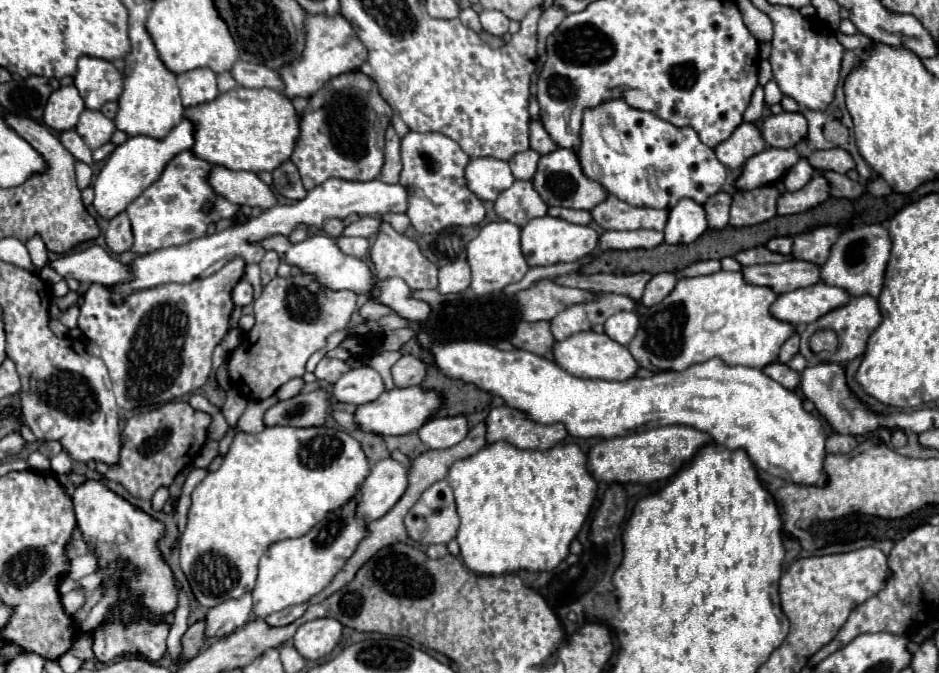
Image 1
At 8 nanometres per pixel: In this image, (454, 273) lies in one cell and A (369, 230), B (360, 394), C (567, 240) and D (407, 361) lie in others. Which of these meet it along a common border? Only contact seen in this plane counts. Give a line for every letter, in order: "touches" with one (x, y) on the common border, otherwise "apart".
A: apart
B: apart
C: apart
D: apart

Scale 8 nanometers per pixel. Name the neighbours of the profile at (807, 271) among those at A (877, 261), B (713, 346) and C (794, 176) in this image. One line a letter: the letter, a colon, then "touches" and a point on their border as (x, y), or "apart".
A: touches (820, 273)
B: touches (757, 284)
C: apart

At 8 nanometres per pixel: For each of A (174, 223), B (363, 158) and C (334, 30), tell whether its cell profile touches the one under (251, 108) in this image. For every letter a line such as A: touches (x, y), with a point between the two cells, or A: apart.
A: touches (201, 157)
B: touches (296, 137)
C: touches (284, 96)

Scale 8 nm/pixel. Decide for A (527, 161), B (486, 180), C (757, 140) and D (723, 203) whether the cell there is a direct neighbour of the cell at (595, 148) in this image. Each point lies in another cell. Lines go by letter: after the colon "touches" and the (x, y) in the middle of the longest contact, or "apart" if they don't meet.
A: apart
B: apart
C: touches (719, 160)
D: touches (711, 196)

